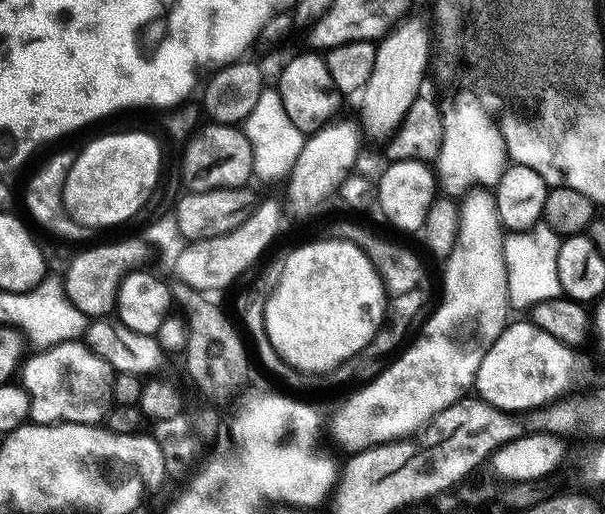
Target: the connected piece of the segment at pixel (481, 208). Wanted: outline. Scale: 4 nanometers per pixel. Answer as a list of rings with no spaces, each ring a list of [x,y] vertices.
[[[478,190],[467,195],[460,207],[462,218],[458,245],[444,260],[446,273],[442,276],[442,301],[434,313],[431,311],[425,317],[426,325],[425,320],[421,325],[422,337],[414,345],[411,343],[401,354],[395,355],[373,379],[366,382],[371,384],[363,383],[363,388],[352,393],[342,404],[342,413],[334,424],[334,436],[353,453],[376,444],[388,444],[392,440],[413,437],[430,423],[432,417],[440,414],[440,410],[463,399],[474,387],[476,370],[480,370],[484,354],[488,354],[492,342],[500,338],[507,326],[506,315],[511,315],[512,309],[508,298],[508,274],[502,253],[504,229],[502,220],[498,217],[496,202],[489,191]]]

